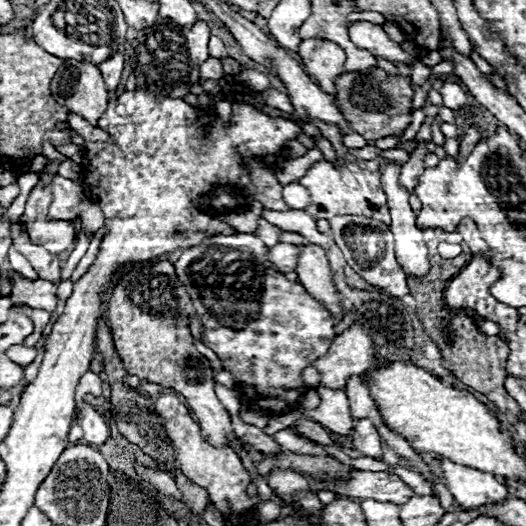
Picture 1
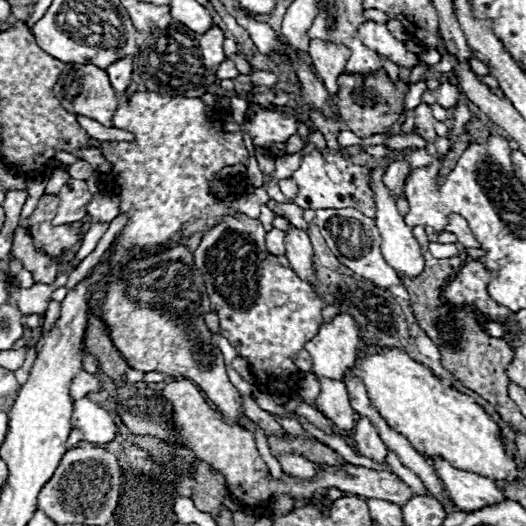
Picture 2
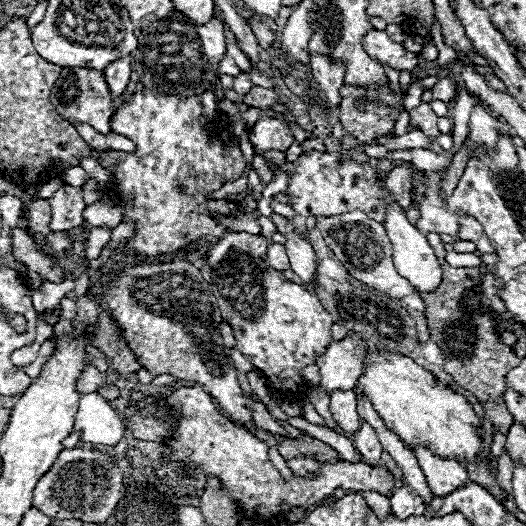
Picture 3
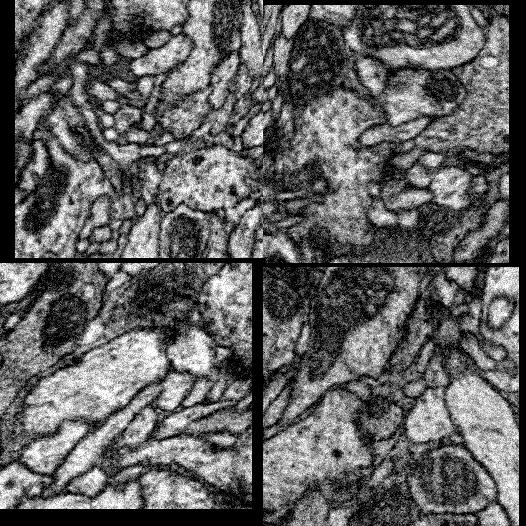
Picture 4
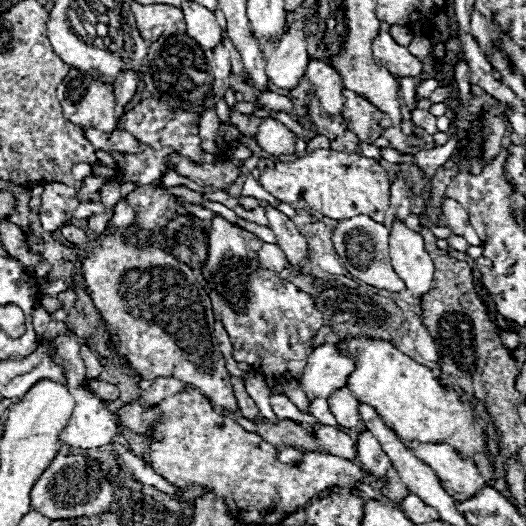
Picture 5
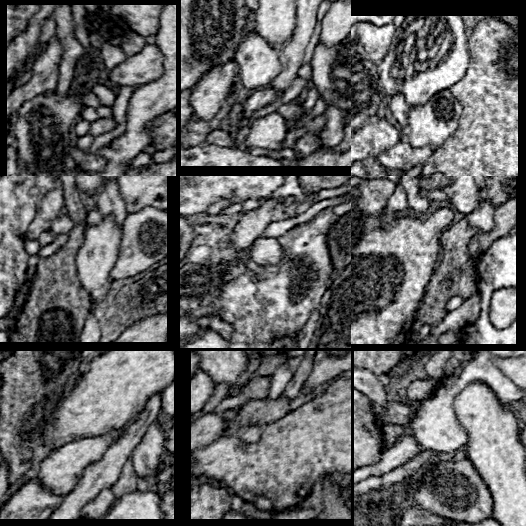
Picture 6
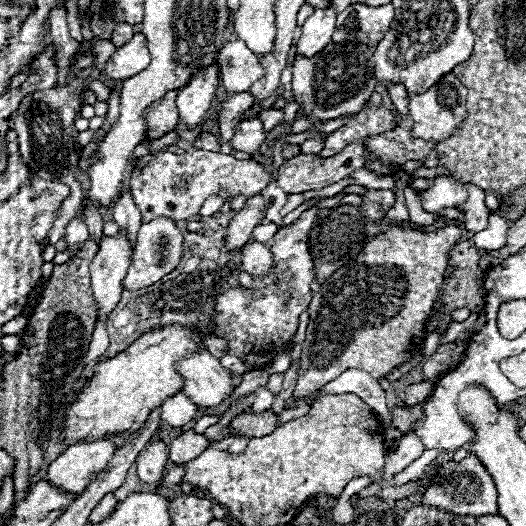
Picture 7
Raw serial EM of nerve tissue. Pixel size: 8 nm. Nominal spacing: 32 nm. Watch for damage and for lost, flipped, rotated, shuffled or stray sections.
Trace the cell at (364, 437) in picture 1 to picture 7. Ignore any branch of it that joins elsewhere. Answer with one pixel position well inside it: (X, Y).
(151, 463)

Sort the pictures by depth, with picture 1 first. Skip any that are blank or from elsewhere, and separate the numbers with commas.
1, 2, 3, 4, 5, 6, 7

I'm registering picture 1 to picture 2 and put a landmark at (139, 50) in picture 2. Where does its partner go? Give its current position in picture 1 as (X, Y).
(131, 48)

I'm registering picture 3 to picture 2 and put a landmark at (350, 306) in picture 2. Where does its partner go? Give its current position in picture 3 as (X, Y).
(361, 320)

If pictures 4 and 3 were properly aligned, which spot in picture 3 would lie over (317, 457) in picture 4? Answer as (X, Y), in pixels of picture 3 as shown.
(210, 453)

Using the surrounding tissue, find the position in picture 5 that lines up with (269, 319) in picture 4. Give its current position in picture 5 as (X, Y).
(254, 315)

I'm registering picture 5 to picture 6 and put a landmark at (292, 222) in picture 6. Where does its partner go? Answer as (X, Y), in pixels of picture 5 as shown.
(248, 225)

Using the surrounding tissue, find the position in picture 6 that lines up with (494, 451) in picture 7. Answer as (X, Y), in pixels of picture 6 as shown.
(491, 456)

